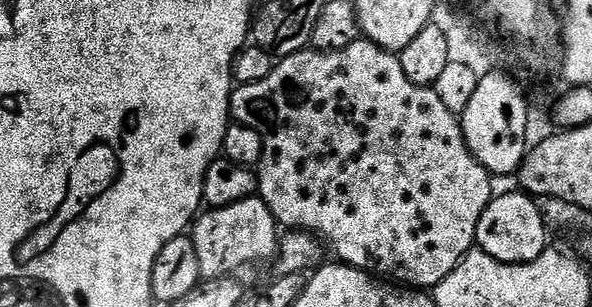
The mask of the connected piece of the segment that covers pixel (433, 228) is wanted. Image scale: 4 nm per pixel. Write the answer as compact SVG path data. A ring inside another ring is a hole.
M365 39L331 53L293 53L291 57L281 58L275 64L268 79L260 79L260 83L237 86L230 94L230 112L237 124L252 127L252 131L256 131L264 143L262 161L256 166L257 196L262 198L268 211L272 211L274 220L287 230L313 233L319 241L328 246L329 252L331 249L338 256L335 258L341 264L351 265L353 269L363 269L365 273L379 279L389 279L402 287L433 291L462 262L466 252L475 244L474 236L480 223L480 215L484 215L488 203L496 193L493 185L495 182L489 171L472 155L464 139L459 114L444 107L444 102L440 100L440 95L433 87L412 83L412 79L404 75L399 54L390 53L387 49L381 49L376 43Z

